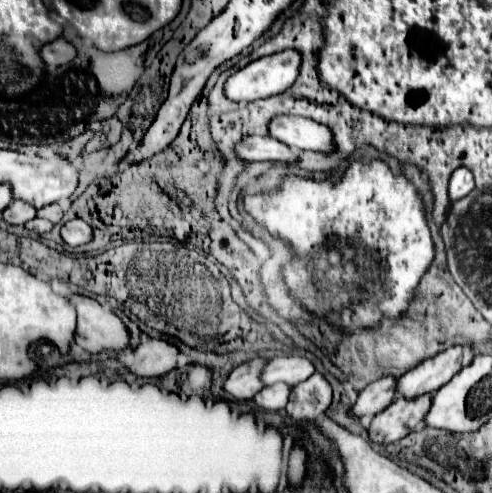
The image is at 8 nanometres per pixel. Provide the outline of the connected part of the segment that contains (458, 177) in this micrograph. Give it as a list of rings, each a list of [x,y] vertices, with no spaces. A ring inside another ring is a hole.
[[[457,168],[449,180],[449,200],[455,202],[455,200],[467,196],[473,190],[473,184],[475,184],[473,174],[467,168]]]

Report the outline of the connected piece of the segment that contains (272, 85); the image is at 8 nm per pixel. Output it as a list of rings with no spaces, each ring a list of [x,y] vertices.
[[[283,50],[277,54],[263,56],[231,74],[229,80],[225,82],[225,94],[229,100],[235,102],[251,102],[257,98],[269,98],[273,94],[281,94],[297,80],[299,66],[301,66],[301,54],[297,54],[297,50]]]

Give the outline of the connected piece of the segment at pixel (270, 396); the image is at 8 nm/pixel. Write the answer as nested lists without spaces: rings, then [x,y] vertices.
[[[277,382],[275,386],[267,386],[263,388],[253,400],[259,408],[269,408],[269,410],[283,410],[289,402],[289,394],[291,394],[291,386],[285,386],[283,382]]]

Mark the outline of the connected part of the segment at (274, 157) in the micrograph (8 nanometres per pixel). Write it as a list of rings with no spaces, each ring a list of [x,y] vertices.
[[[249,136],[239,146],[237,152],[247,162],[275,162],[275,164],[295,164],[297,154],[283,142],[271,136]]]

